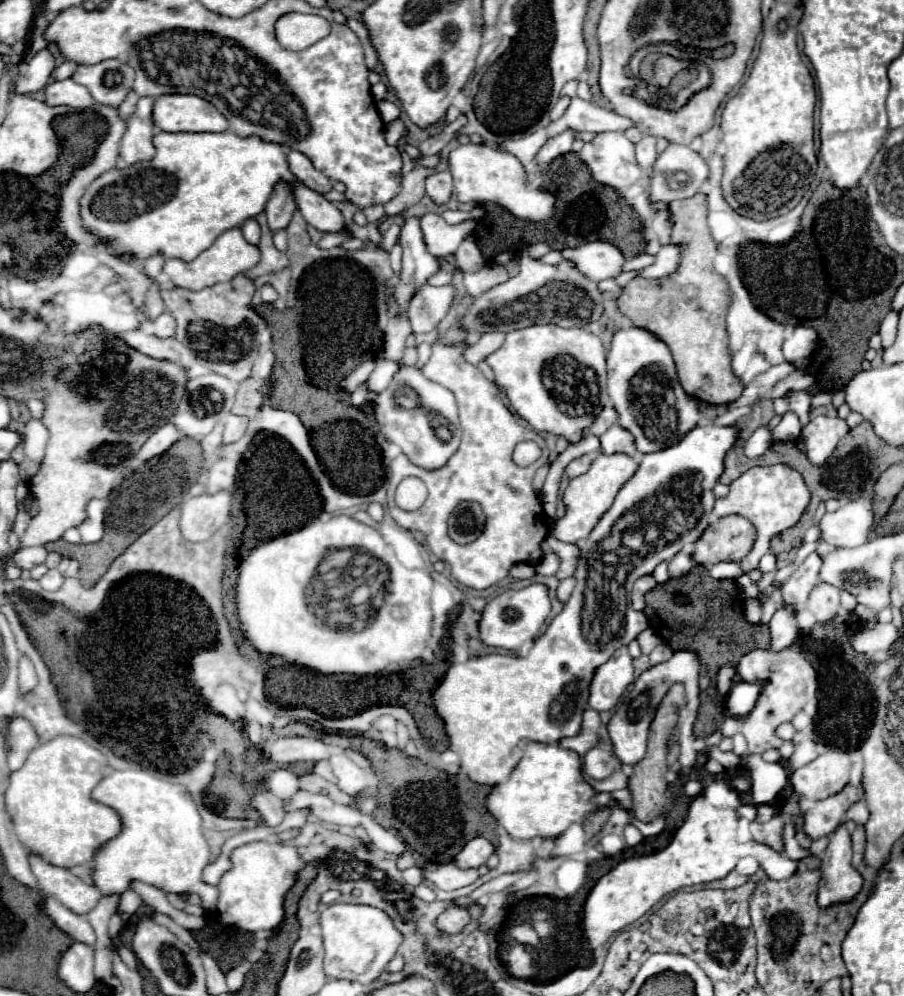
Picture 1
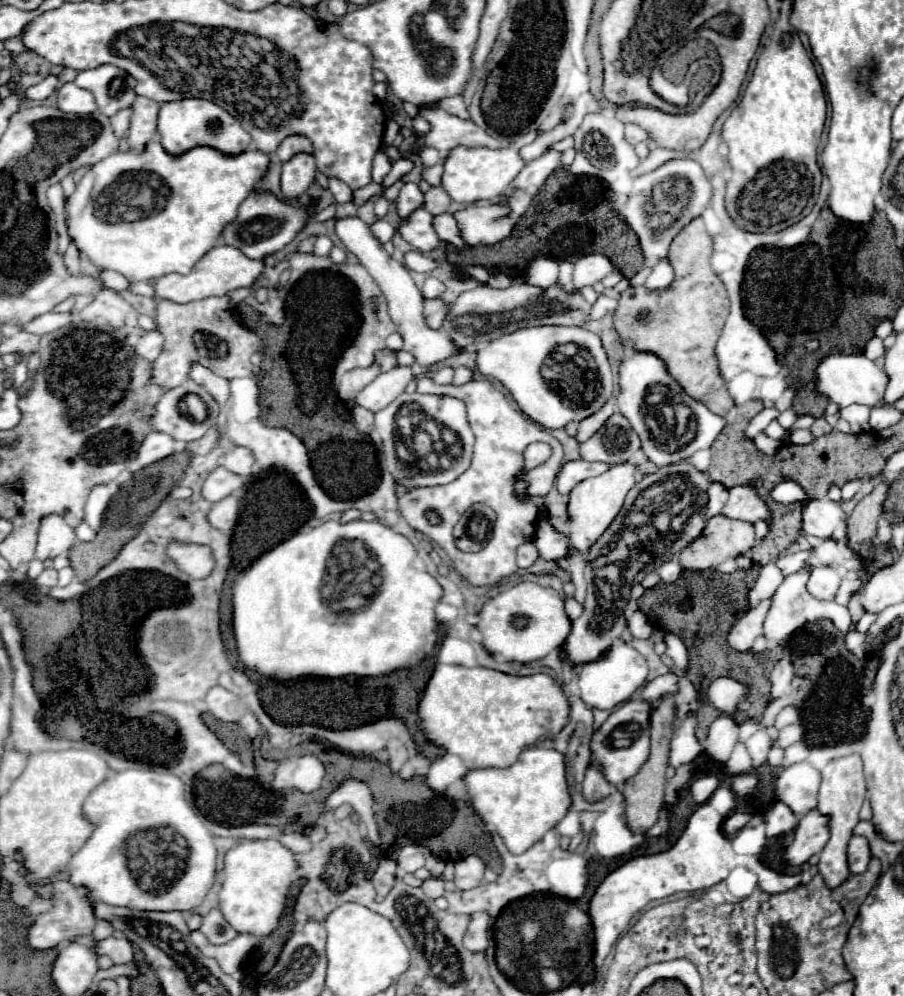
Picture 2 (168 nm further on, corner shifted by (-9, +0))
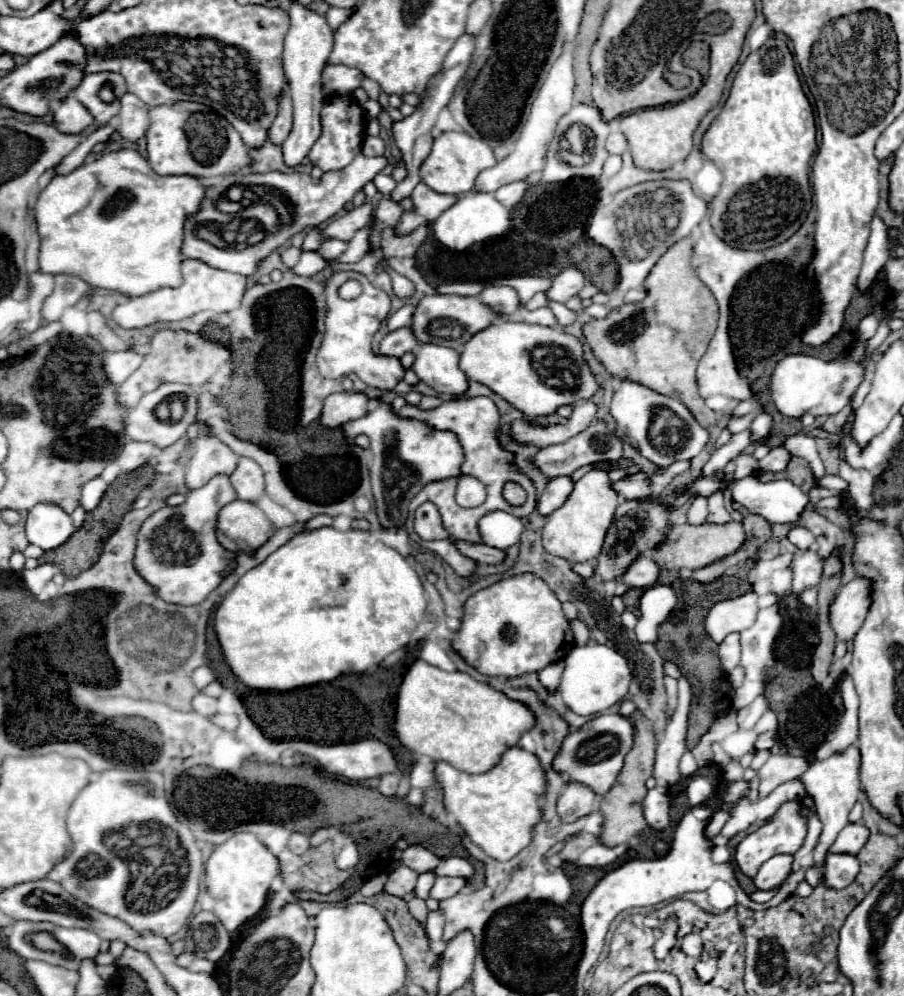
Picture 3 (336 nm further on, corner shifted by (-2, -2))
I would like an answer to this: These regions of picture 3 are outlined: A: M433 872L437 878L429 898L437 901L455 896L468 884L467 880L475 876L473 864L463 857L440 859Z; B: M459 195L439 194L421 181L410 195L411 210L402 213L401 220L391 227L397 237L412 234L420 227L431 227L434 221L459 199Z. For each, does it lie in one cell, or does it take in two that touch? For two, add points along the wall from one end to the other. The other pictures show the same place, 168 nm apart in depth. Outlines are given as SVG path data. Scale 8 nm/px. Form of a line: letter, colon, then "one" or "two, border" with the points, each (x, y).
A: two, border (437, 877), (440, 875), (467, 879)
B: one

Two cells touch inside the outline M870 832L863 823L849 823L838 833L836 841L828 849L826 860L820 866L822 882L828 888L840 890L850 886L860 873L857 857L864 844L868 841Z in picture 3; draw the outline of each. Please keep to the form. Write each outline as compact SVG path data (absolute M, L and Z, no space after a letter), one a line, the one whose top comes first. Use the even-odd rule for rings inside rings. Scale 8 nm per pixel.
M849 823L838 833L838 837L828 849L828 853L857 855L869 837L870 832L863 823Z
M827 853L822 869L822 882L828 888L840 890L850 886L860 873L860 864L857 855Z

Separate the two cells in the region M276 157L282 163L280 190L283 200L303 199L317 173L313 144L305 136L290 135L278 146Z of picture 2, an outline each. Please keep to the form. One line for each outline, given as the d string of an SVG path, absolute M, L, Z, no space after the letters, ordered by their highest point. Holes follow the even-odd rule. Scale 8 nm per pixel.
M290 135L278 146L276 157L281 163L285 163L290 158L293 158L294 155L302 153L314 155L313 144L305 136Z
M296 154L288 162L282 163L280 190L283 200L303 199L316 173L316 161L311 154Z

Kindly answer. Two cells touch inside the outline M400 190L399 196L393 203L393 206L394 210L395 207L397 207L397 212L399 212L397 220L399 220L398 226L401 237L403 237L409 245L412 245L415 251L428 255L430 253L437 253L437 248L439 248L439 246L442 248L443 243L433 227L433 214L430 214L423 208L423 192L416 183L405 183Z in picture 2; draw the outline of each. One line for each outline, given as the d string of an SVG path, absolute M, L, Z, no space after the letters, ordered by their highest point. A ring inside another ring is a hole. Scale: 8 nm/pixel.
M405 183L400 190L393 206L394 210L397 207L397 212L399 212L397 220L406 220L413 214L414 210L418 210L418 207L423 207L423 192L416 183Z
M418 207L409 219L398 222L401 237L422 254L437 253L437 248L443 246L433 227L433 217L426 209Z

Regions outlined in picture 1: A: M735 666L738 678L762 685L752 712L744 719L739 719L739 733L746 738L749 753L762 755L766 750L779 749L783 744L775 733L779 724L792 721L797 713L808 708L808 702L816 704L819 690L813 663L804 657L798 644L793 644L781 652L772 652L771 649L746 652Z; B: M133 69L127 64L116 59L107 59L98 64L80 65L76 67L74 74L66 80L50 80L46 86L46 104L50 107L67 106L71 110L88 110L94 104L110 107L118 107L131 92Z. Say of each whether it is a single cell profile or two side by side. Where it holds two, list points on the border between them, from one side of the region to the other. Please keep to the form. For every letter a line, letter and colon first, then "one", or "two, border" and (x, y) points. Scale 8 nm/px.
A: one
B: two, border (71, 76), (74, 81), (80, 83), (88, 90), (95, 103)

